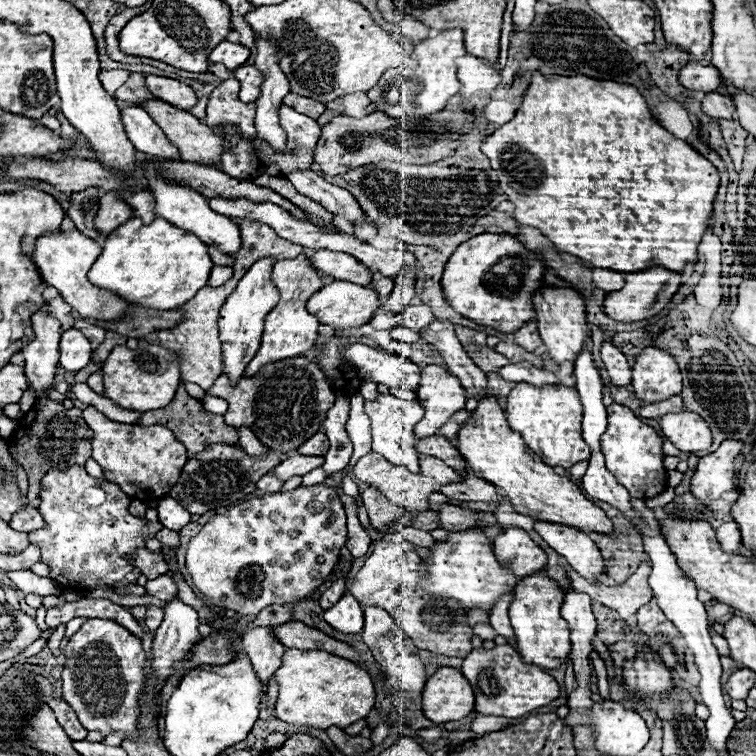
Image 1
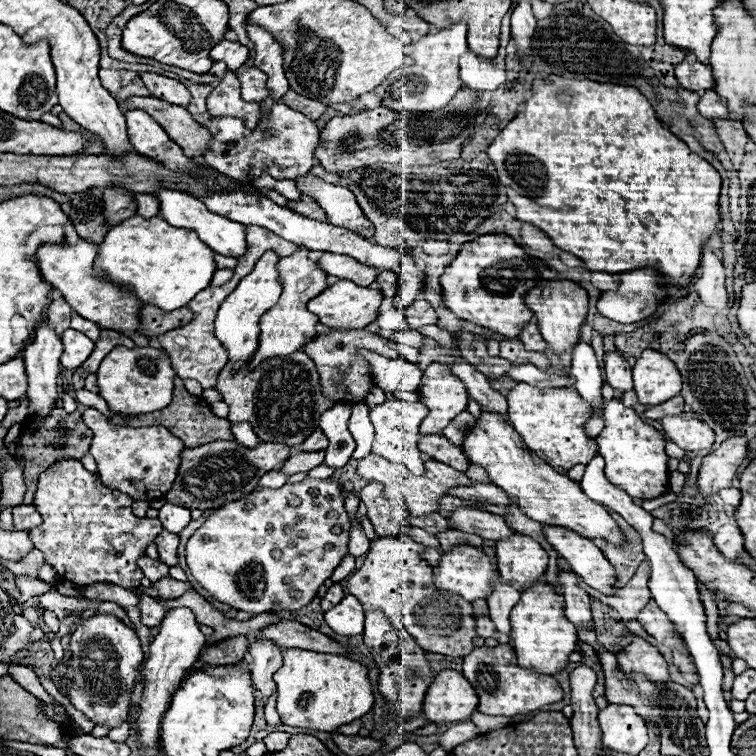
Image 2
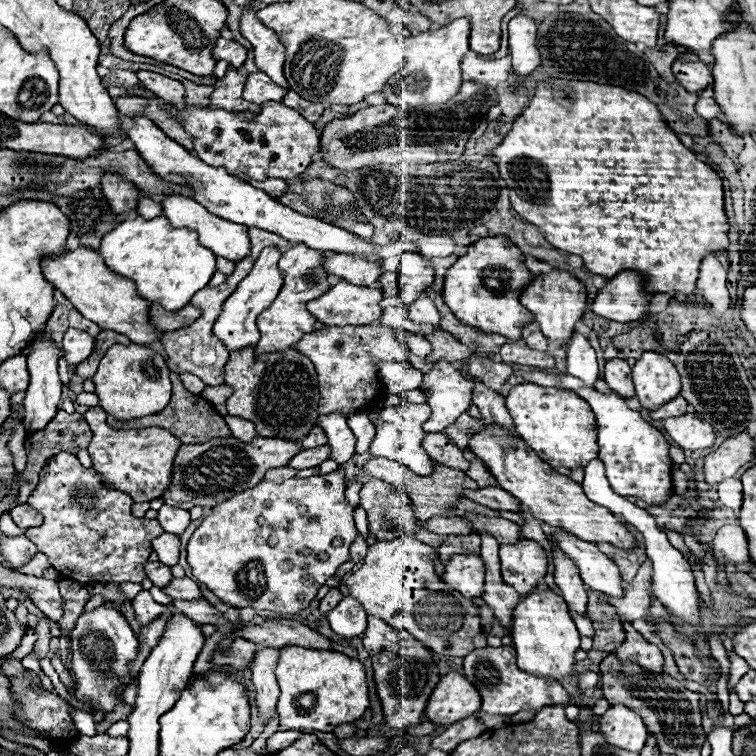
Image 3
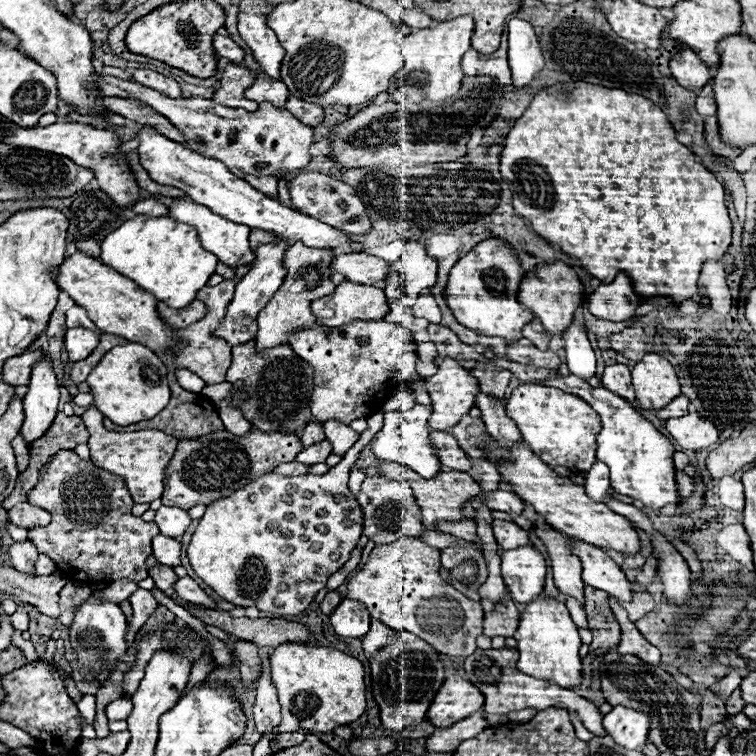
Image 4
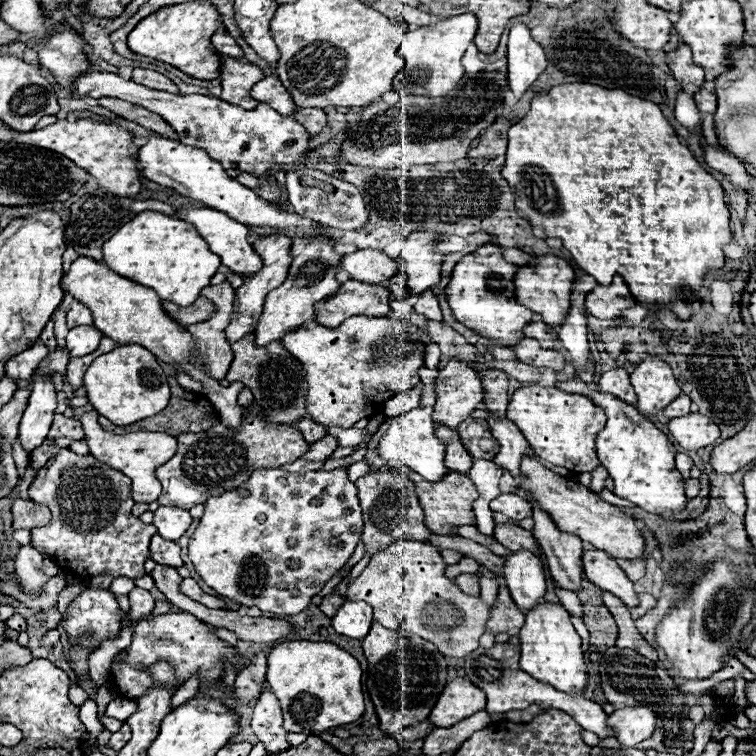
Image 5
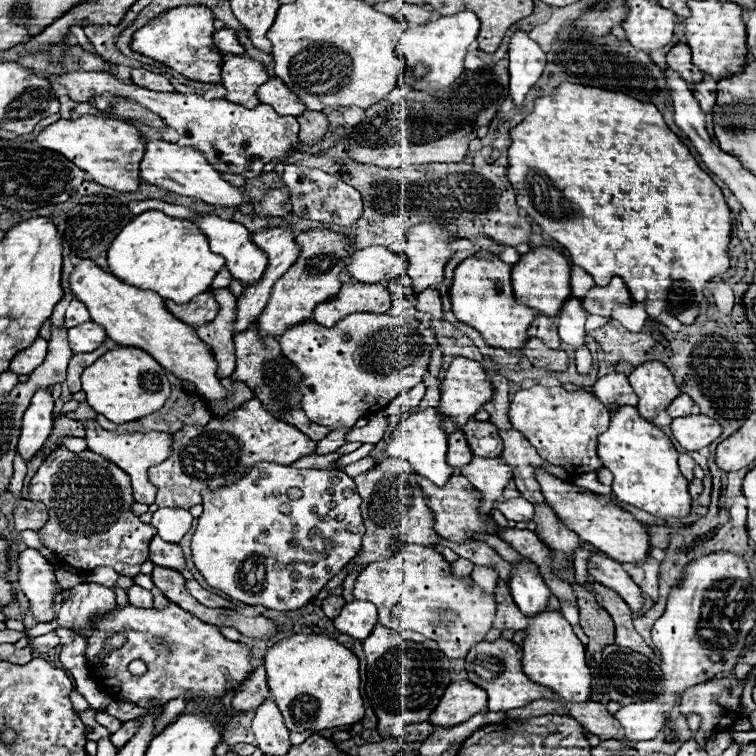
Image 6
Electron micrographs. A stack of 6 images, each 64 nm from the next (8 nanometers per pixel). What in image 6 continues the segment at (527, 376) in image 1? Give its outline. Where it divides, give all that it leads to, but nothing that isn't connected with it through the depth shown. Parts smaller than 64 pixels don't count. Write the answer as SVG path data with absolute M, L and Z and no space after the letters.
M610 408L610 426L598 436L598 456L614 474L612 492L618 500L642 508L658 518L682 518L690 512L688 480L678 470L678 452L670 438L644 420L636 408Z

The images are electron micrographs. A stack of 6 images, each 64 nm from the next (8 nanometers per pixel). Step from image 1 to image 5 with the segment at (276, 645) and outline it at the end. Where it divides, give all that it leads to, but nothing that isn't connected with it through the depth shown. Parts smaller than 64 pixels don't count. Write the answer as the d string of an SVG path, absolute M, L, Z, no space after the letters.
M264 686L264 690L260 692L260 698L254 706L252 730L258 736L258 740L264 742L264 746L270 754L278 754L278 752L290 748L286 742L286 732L282 728L282 712L280 712L278 698L274 696L274 692L268 686Z

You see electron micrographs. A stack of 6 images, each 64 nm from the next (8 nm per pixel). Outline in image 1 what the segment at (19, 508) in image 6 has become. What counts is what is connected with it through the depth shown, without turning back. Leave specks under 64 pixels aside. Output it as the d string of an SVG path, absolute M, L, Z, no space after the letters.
M26 508L24 512L18 512L16 516L12 516L10 526L18 532L34 532L36 528L40 530L44 526L44 520L40 516L40 512L36 508Z

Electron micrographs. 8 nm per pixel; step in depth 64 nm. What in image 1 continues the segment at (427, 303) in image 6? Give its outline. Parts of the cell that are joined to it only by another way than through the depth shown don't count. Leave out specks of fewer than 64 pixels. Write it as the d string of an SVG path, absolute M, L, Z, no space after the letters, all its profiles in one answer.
M424 304L422 306L408 306L402 314L402 324L408 326L410 330L414 330L414 332L420 332L426 324L430 324L432 316L434 316L432 310Z

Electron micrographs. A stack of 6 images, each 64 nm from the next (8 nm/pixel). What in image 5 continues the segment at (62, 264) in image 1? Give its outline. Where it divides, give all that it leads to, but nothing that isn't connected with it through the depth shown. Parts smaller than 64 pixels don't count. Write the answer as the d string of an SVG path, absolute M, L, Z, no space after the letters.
M84 256L76 258L70 264L70 270L64 272L62 288L68 294L72 294L78 302L82 302L84 306L90 308L94 326L98 330L102 330L104 336L112 336L112 340L116 340L118 344L140 344L140 346L148 348L158 360L164 360L164 362L176 366L176 370L190 374L194 380L200 380L202 394L208 396L208 400L212 400L212 404L216 406L216 410L220 414L220 422L228 428L238 428L242 424L244 408L238 406L238 402L236 402L242 388L236 388L236 386L222 388L218 382L210 380L210 376L206 376L204 370L190 364L194 340L192 340L192 336L188 336L186 328L178 326L174 320L170 320L166 316L166 312L160 308L160 298L156 296L156 292L152 292L150 288L144 288L124 276L118 276L106 264L100 264L92 258L84 258Z

